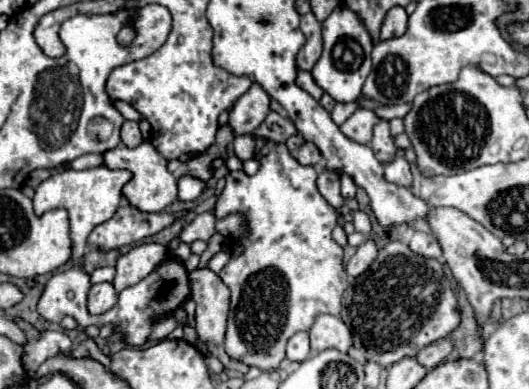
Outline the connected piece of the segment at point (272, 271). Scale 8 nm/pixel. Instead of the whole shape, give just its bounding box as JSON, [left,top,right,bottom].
[216,143,348,371]

